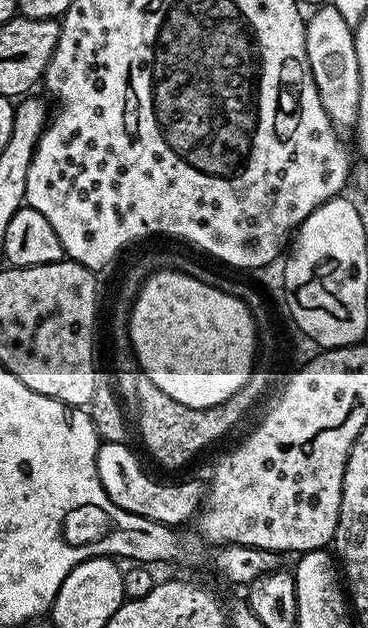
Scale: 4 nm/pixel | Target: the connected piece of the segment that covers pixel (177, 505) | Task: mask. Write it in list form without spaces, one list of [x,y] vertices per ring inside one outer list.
[[[127,442],[103,443],[98,449],[98,477],[102,481],[102,489],[122,509],[126,509],[131,515],[141,515],[147,519],[153,519],[159,523],[169,525],[184,525],[199,512],[202,506],[202,487],[196,483],[159,483],[151,479],[140,468],[134,452],[128,448]]]

